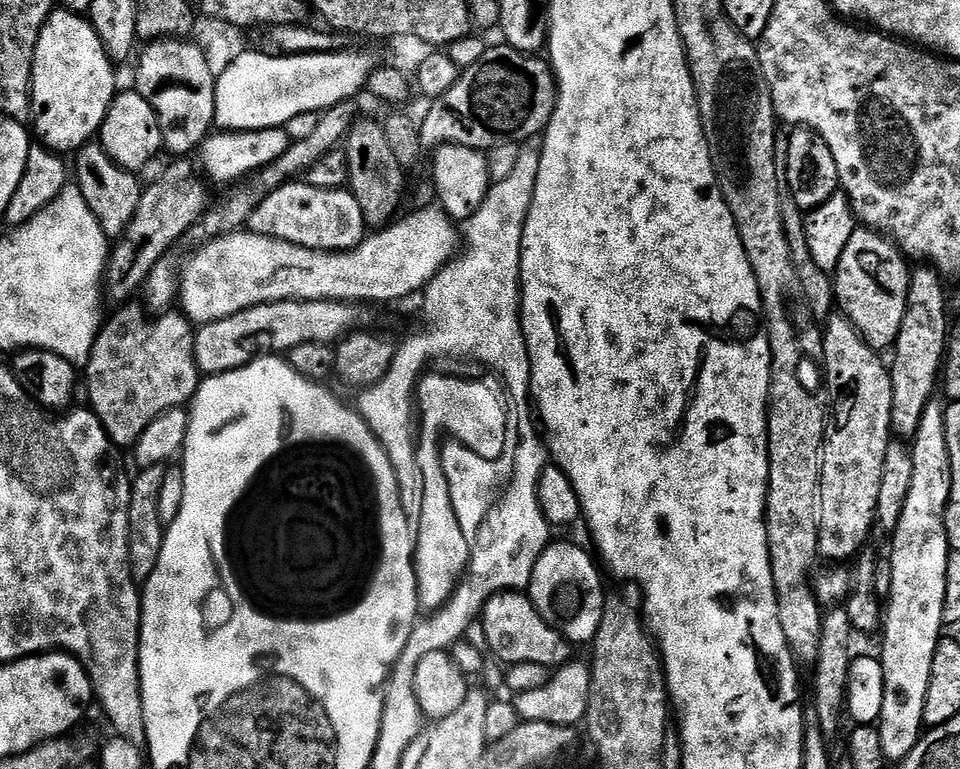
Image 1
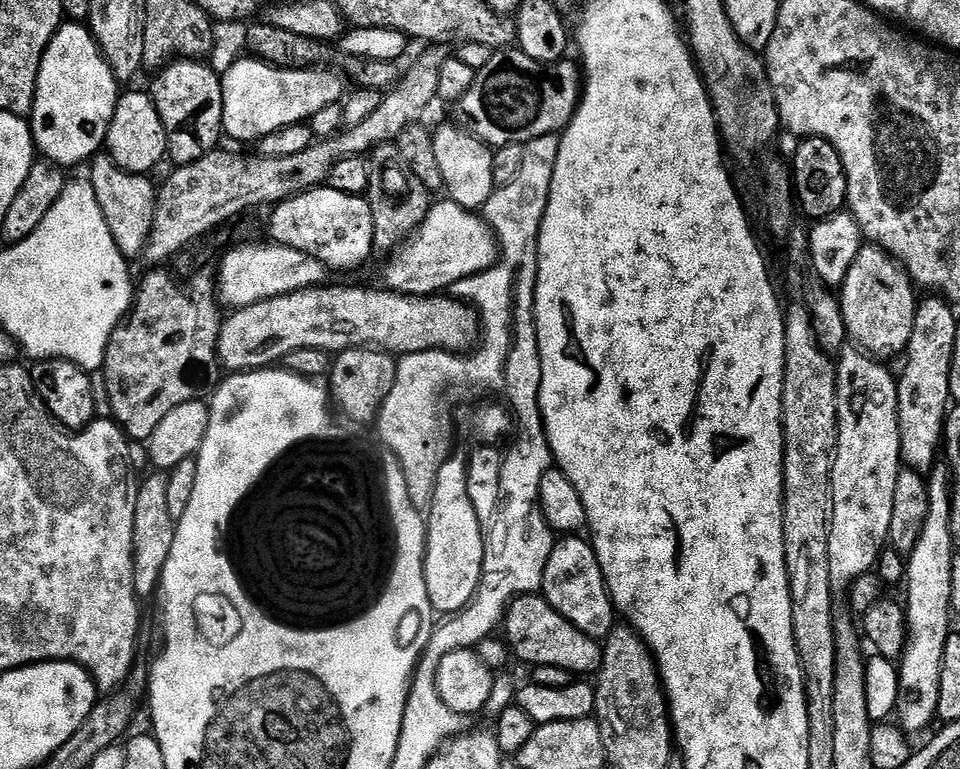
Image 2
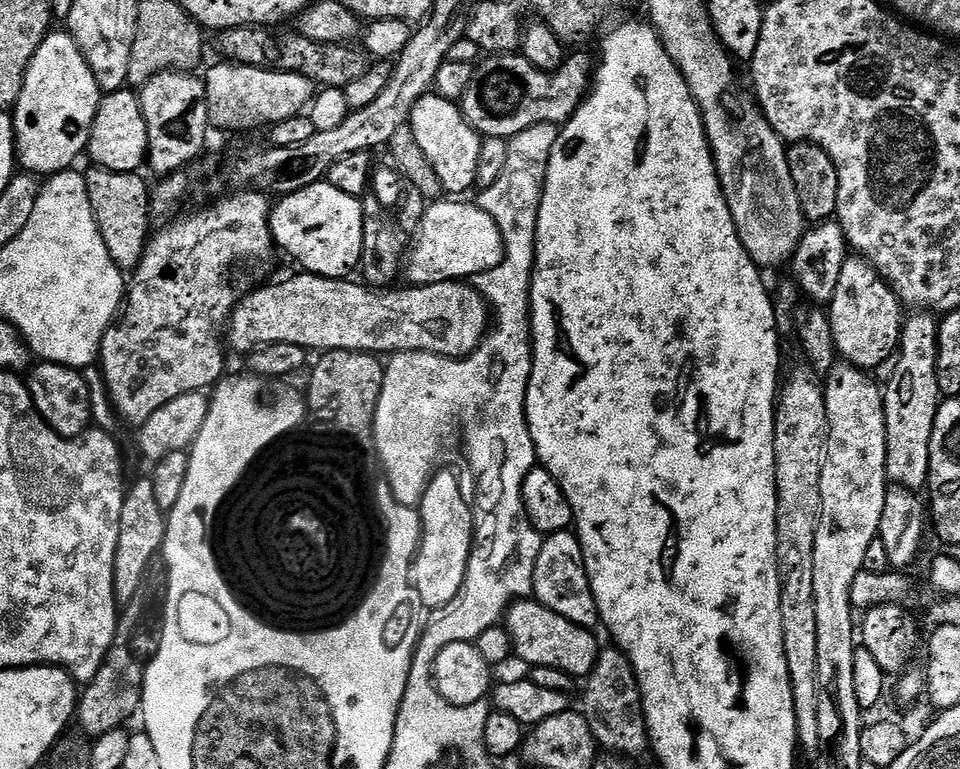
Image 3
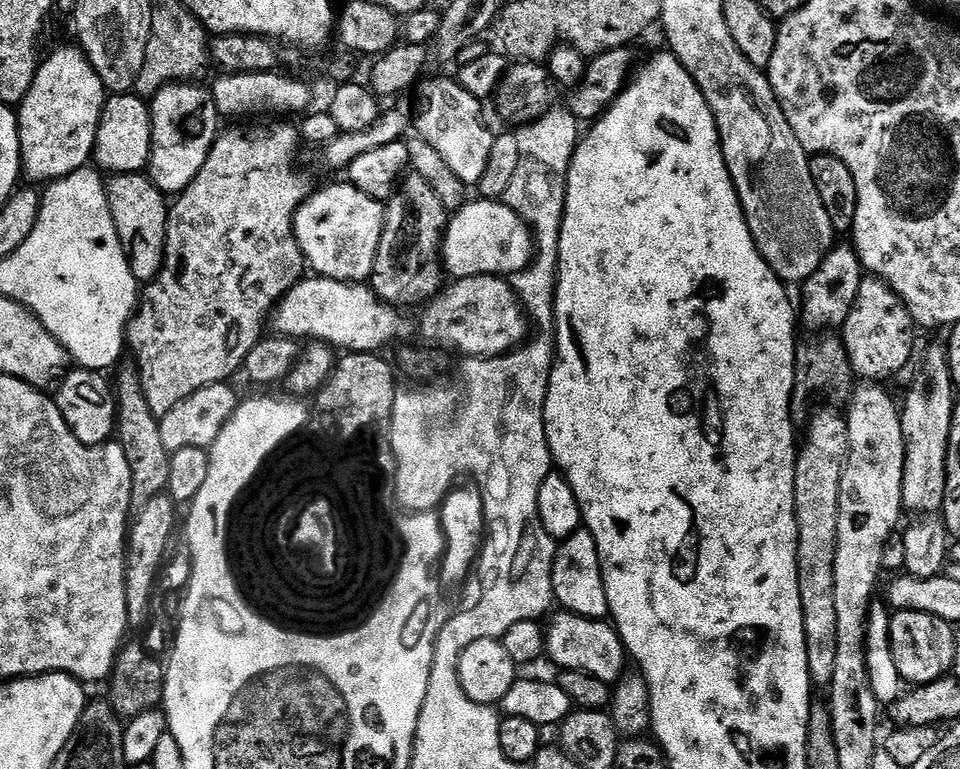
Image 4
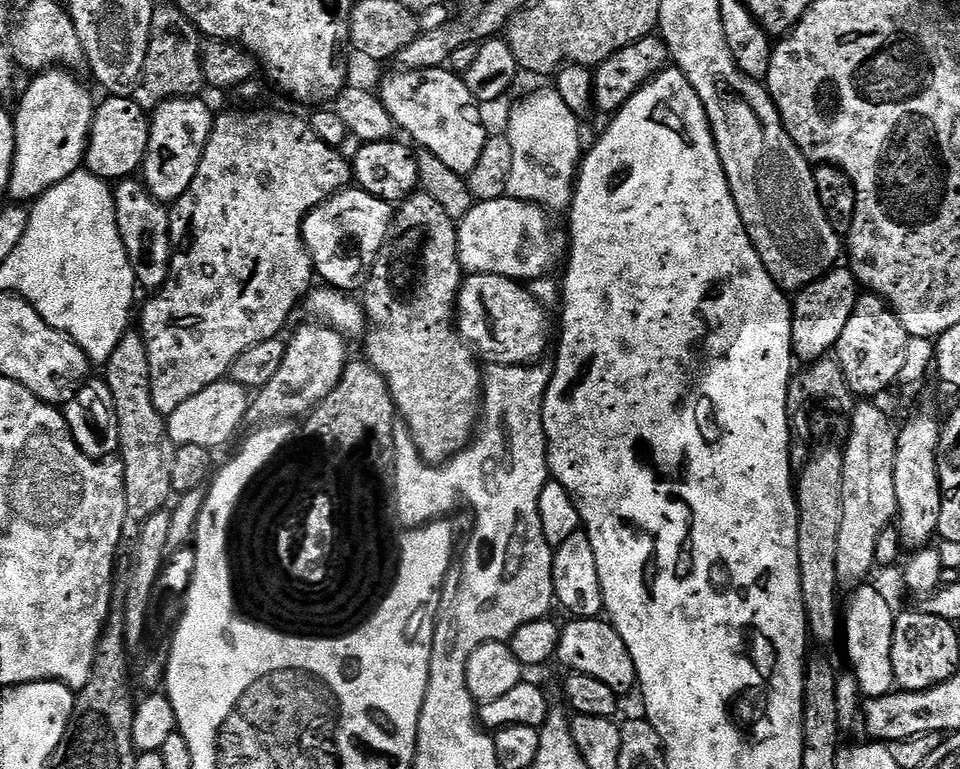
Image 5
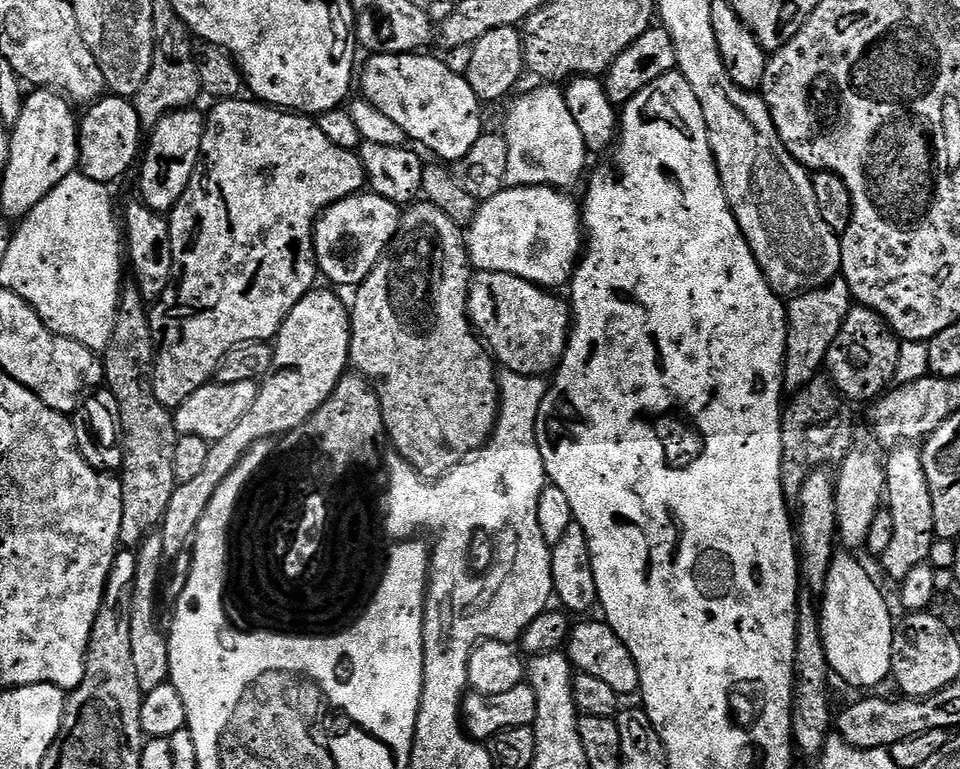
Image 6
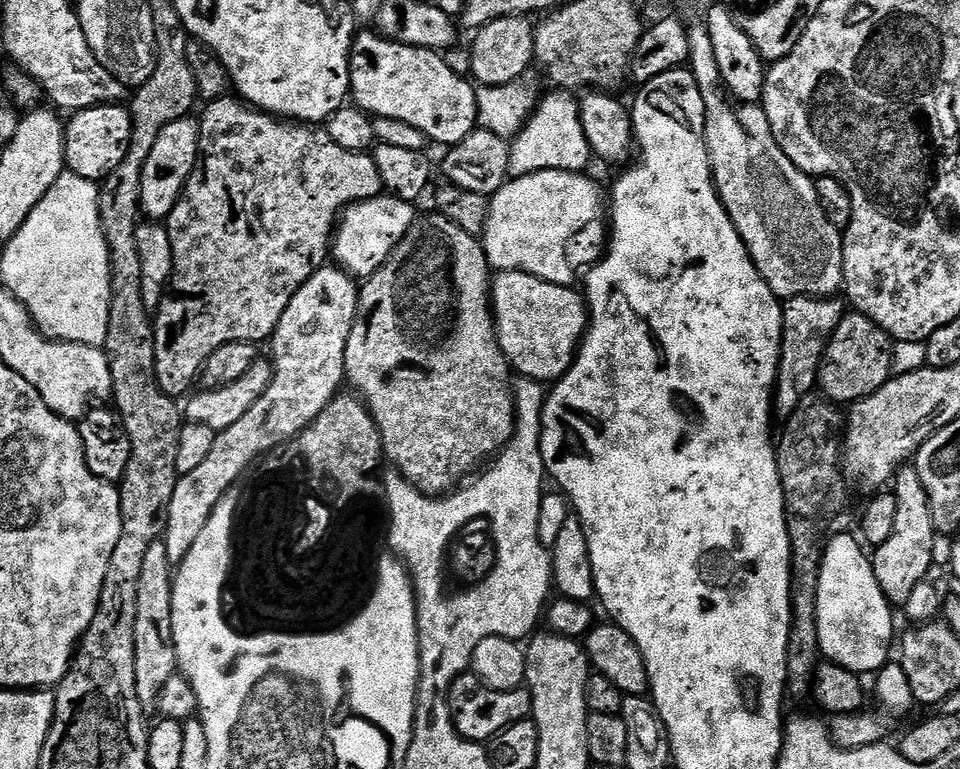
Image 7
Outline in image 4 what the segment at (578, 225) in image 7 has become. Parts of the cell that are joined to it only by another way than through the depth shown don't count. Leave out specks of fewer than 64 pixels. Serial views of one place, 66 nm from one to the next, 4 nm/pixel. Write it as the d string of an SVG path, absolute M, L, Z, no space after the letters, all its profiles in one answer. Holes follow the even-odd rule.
M476 198L476 201L465 203L464 207L457 208L451 213L448 226L444 229L442 245L442 268L449 277L461 280L467 276L499 276L508 278L513 273L529 267L533 261L534 241L533 234L527 224L523 222L514 210L500 200L485 200Z

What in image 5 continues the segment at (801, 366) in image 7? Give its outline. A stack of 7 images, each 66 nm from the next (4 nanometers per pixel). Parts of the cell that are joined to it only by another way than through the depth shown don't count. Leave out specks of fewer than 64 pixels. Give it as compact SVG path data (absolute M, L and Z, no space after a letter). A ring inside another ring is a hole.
M848 266L832 268L822 278L795 293L792 300L792 351L797 361L820 360L835 349L846 322L850 322L850 314L854 314L857 295L856 276Z

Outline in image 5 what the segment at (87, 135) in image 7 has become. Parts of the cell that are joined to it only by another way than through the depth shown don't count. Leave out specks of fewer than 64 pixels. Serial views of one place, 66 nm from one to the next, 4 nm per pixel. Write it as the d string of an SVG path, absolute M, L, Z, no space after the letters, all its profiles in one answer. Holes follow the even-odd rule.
M108 96L95 105L92 129L84 154L87 171L109 182L119 182L141 171L148 149L149 113L132 96Z

